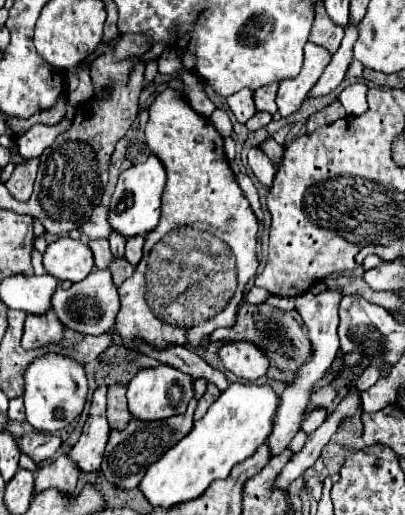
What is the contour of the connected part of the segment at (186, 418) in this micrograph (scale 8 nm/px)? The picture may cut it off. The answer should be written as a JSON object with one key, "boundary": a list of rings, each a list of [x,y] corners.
{"boundary":[[[194,405],[188,407],[186,413],[174,415],[166,421],[138,421],[130,419],[126,429],[112,431],[110,441],[106,445],[106,455],[102,461],[102,473],[108,481],[116,483],[122,489],[138,487],[146,469],[158,461],[170,447],[174,447],[182,437],[186,437],[192,431],[194,425]]]}

